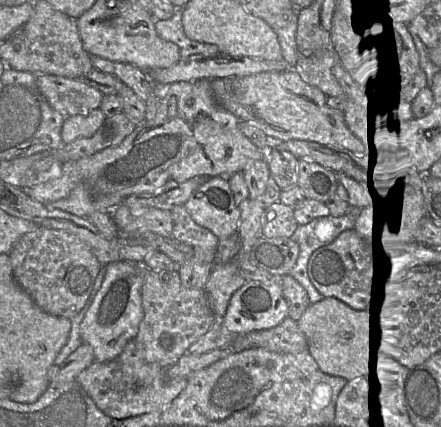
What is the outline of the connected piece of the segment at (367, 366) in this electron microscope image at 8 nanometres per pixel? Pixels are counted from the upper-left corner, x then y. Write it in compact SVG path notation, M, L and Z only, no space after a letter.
M324 297L310 304L298 320L306 336L308 351L320 369L328 374L353 380L367 376L373 365L398 337L398 327L388 313L388 304L372 309L354 309L335 297Z

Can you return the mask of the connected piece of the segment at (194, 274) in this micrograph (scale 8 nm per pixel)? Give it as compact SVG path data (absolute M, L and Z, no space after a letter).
M184 206L172 209L173 238L193 247L194 254L183 261L179 268L181 282L189 287L202 289L216 263L219 238L208 229L198 225Z

